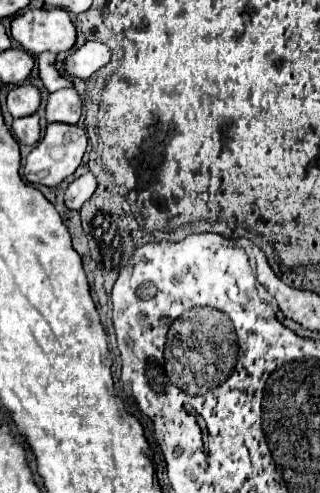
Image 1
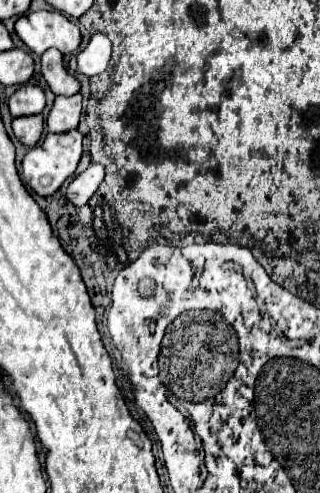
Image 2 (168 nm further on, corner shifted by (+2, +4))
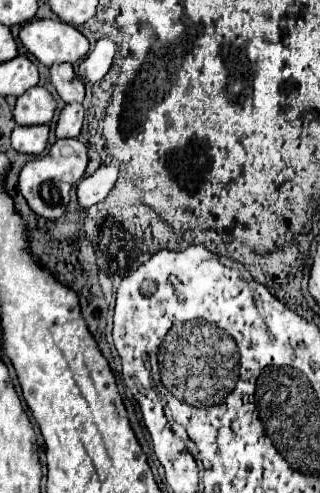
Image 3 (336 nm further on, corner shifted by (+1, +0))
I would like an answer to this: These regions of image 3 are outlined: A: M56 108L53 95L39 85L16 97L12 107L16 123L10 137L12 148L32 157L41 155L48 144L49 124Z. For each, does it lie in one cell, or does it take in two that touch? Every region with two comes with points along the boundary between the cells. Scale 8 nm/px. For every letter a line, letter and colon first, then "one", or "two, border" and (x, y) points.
A: two, border (16, 125), (32, 125), (48, 125)

